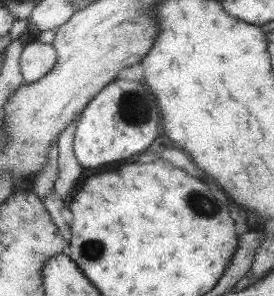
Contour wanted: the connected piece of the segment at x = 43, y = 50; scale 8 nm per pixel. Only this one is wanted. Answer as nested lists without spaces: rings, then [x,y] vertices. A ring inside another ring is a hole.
[[[40,42],[26,43],[19,55],[19,70],[23,84],[32,83],[46,75],[53,67],[56,59],[52,44]]]

